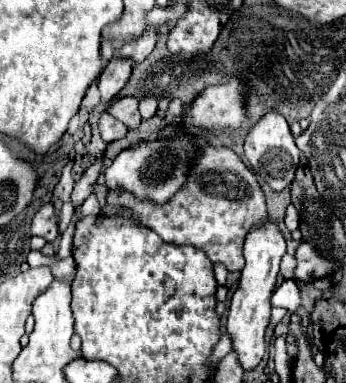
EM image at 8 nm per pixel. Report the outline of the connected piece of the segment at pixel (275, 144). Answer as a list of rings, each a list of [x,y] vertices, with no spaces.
[[[267,113],[247,135],[245,139],[245,157],[249,161],[249,167],[261,175],[271,189],[281,191],[285,189],[295,175],[295,169],[299,165],[299,149],[295,145],[295,139],[289,131],[289,125],[285,121],[285,117],[281,117],[279,113]]]

